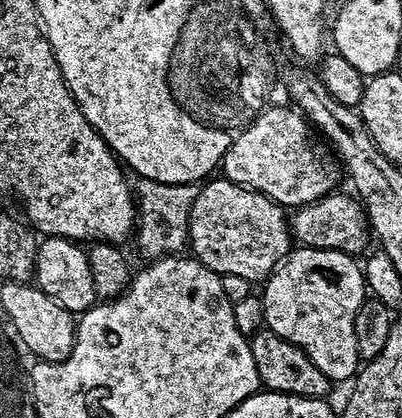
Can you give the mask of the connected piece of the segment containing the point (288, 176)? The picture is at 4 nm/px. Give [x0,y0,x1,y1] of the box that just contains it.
[220,105,340,207]

